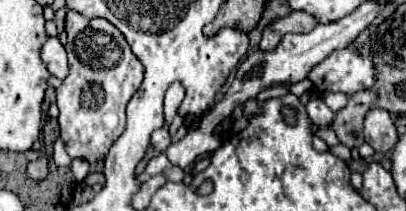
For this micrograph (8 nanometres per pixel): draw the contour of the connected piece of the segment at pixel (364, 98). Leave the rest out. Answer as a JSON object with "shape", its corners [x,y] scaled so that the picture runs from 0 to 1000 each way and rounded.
{"shape":[[[884,427],[860,455],[850,512],[825,531],[820,616],[840,682],[855,701],[884,701],[894,682],[894,559],[924,502],[924,436]]]}

